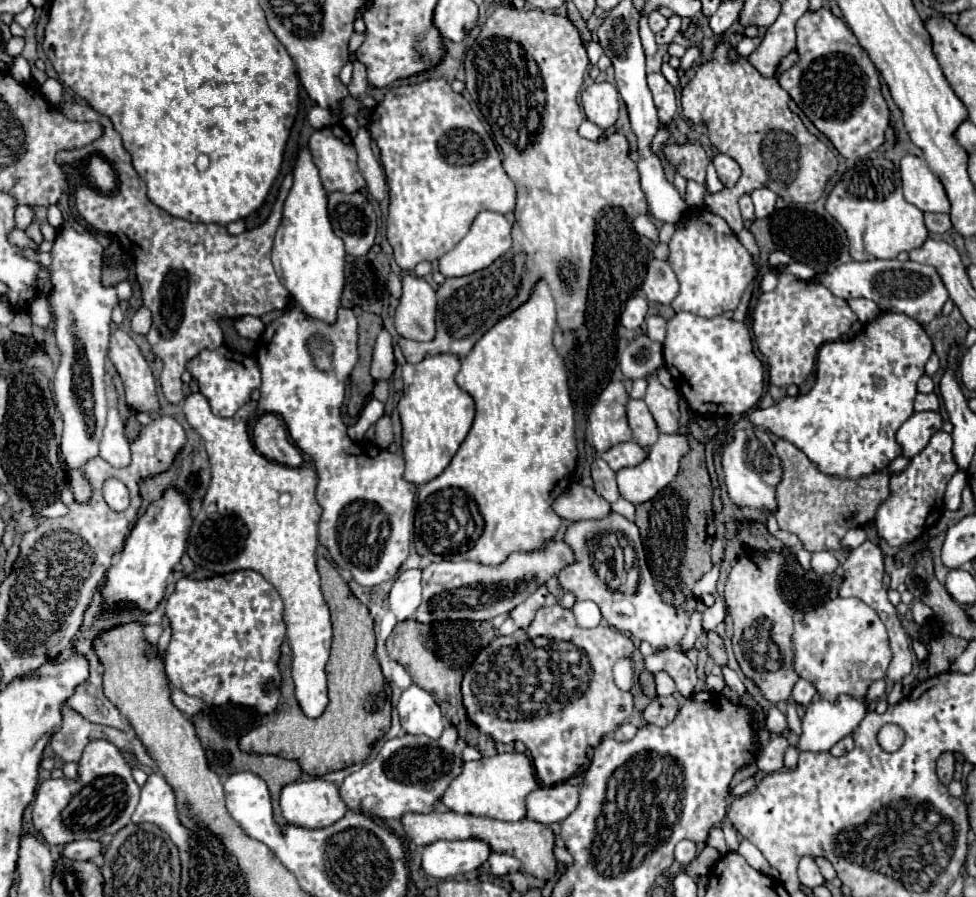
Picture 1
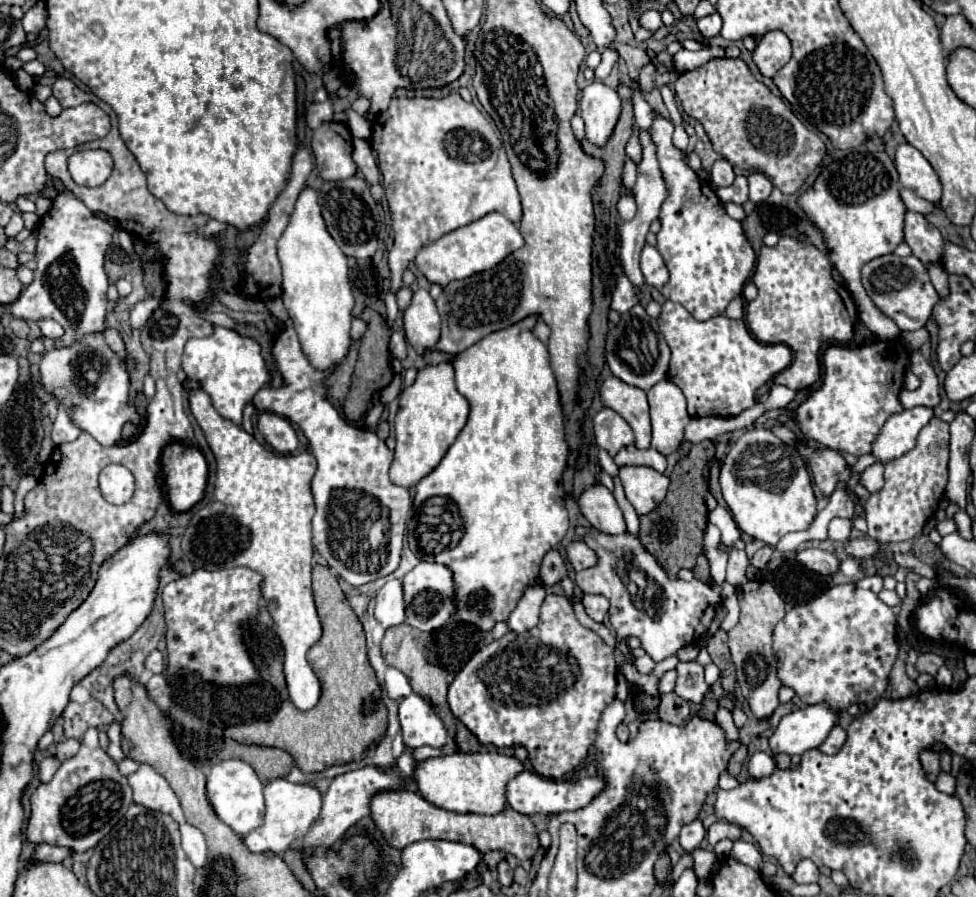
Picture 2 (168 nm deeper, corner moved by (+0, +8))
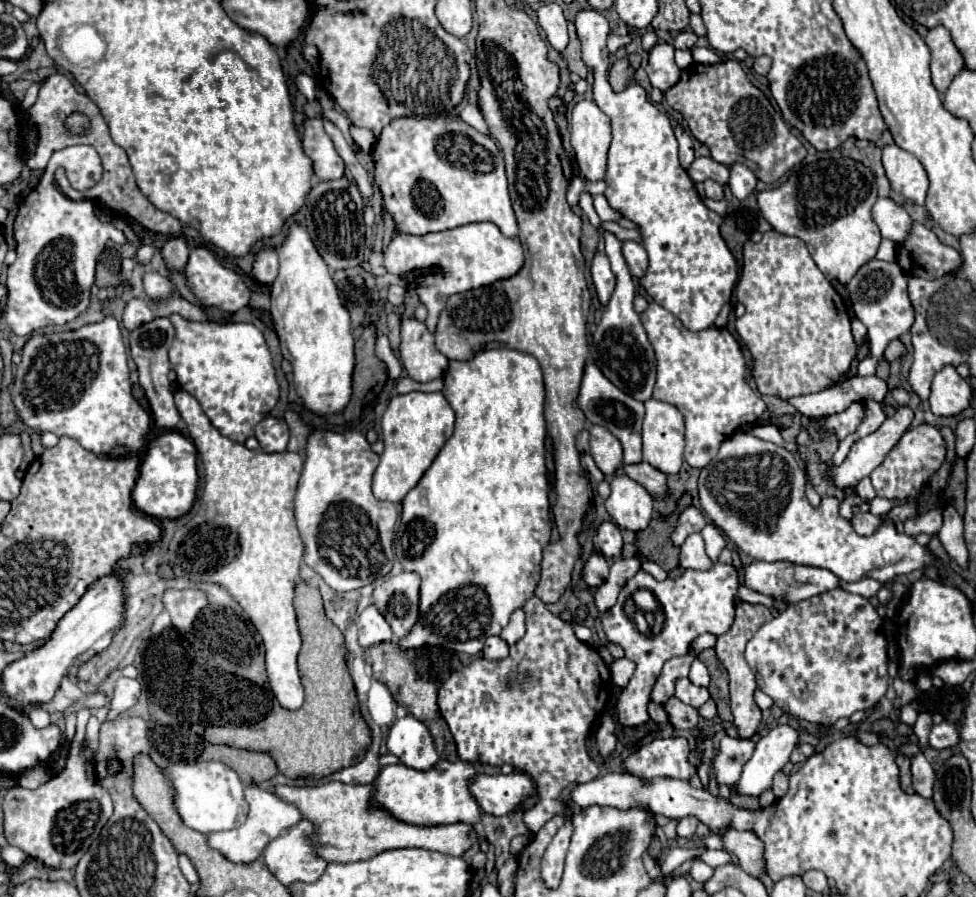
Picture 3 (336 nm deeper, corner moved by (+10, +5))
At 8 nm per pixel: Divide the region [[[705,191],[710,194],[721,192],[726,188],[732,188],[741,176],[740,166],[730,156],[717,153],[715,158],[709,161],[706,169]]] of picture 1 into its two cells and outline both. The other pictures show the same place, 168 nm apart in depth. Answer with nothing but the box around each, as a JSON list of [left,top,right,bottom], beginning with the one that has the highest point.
[[711,153,741,188],[705,161,724,194]]

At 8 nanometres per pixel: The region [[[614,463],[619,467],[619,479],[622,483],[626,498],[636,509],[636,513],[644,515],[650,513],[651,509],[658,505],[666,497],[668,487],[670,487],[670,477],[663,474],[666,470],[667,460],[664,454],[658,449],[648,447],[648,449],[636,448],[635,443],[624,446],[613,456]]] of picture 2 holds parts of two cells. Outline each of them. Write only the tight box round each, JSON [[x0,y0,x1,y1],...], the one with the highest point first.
[[613,443,667,473],[619,466,671,515]]

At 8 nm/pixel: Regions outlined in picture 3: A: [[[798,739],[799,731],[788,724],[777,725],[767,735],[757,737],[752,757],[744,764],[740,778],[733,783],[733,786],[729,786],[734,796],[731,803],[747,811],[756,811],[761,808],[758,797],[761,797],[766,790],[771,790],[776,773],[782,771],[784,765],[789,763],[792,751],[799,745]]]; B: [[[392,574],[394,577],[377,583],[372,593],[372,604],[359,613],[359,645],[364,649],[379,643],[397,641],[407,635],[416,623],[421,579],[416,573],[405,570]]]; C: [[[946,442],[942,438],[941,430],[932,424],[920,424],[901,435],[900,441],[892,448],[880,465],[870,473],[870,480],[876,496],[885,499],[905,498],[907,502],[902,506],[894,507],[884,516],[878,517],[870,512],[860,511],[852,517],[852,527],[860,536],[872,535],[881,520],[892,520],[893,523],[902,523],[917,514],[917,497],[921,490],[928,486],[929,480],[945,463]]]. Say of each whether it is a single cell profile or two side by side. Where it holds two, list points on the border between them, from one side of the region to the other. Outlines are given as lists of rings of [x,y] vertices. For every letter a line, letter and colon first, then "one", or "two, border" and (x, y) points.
A: two, border (733, 785), (739, 795), (757, 798)
B: two, border (372, 603), (388, 623), (394, 640)
C: one

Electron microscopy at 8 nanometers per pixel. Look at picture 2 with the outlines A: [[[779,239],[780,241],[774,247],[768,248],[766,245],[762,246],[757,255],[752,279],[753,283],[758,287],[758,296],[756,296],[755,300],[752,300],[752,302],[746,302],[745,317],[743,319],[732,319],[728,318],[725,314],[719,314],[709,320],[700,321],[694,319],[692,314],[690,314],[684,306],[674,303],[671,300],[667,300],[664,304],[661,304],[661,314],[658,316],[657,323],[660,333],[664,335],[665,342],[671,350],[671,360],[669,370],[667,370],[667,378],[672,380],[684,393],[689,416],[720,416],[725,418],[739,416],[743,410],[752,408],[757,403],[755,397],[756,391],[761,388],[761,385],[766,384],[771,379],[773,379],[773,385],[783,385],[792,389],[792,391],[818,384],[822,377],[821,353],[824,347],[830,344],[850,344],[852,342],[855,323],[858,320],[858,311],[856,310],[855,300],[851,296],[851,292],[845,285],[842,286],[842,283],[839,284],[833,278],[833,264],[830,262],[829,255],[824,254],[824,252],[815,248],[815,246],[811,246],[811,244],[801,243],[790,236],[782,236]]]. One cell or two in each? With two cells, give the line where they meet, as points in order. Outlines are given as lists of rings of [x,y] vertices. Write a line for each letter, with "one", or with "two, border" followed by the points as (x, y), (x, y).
A: two, border (744, 318), (747, 329), (759, 341), (783, 343), (791, 352), (788, 365), (772, 378)

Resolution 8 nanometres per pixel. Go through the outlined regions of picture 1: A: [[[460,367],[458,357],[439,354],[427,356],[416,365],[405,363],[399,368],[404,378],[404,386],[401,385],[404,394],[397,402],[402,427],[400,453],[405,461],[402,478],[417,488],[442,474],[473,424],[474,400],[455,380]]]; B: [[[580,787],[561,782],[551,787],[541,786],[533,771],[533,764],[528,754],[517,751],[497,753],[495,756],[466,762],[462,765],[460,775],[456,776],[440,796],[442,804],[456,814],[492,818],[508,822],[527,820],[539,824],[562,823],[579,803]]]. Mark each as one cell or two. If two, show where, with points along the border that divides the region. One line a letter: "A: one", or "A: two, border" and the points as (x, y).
A: one
B: two, border (540, 786), (524, 799), (526, 816)

